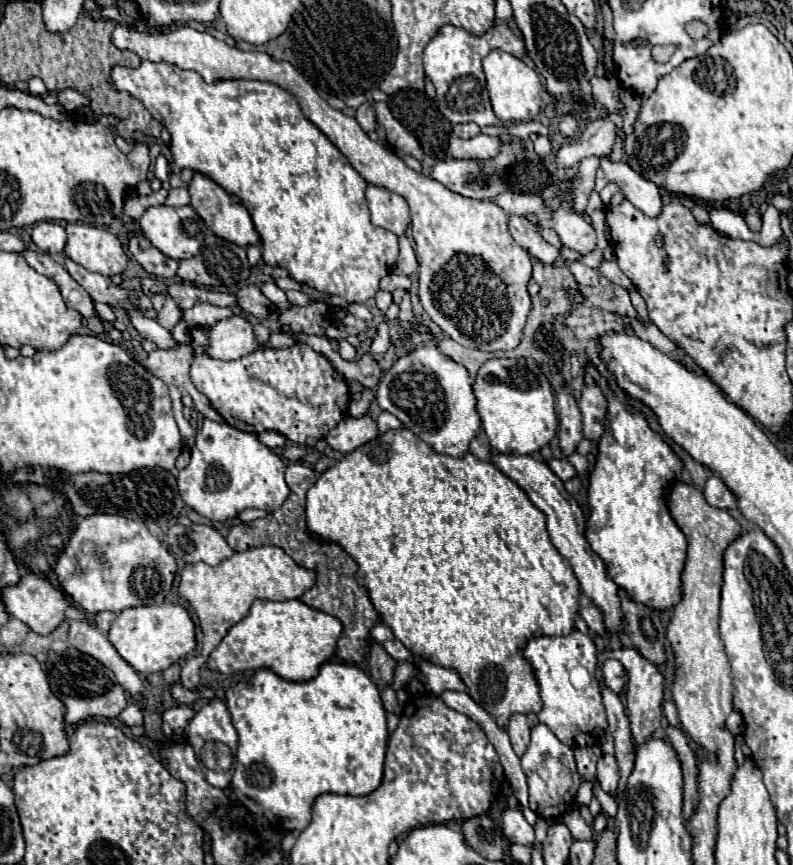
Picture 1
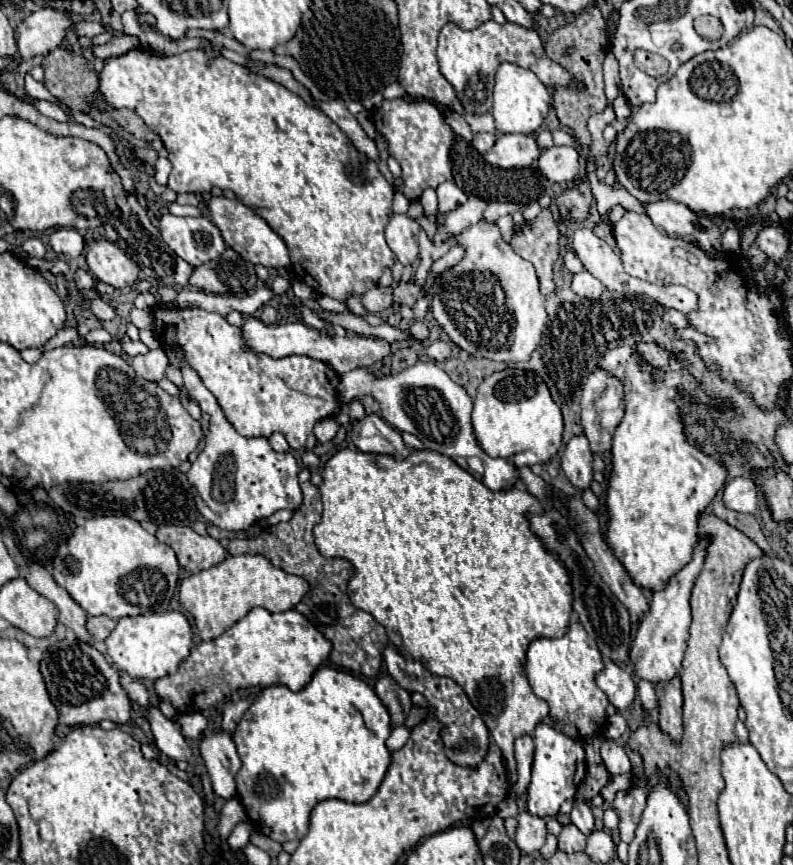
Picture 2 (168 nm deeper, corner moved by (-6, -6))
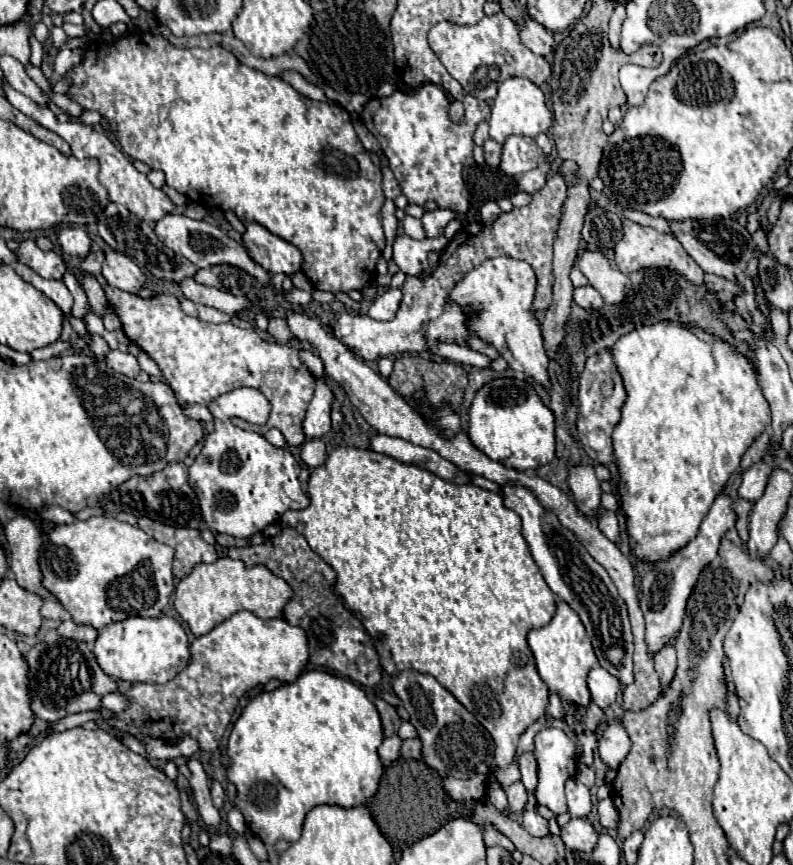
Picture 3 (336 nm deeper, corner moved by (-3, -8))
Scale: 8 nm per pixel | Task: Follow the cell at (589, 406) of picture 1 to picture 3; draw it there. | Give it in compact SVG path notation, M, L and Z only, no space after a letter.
M604 350L600 354L594 354L588 358L586 368L580 376L580 388L578 388L578 418L576 418L576 430L578 438L584 444L584 452L600 464L610 464L614 460L612 454L612 440L610 434L614 426L620 422L620 408L626 402L626 390L622 386L622 378L612 364L610 350Z

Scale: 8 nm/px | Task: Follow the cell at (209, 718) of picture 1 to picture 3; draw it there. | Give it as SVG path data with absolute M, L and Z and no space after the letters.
M216 778L212 780L212 786L210 786L210 790L212 790L212 800L214 800L214 806L216 806L216 808L222 808L226 794L224 794L224 788L222 788L222 784L220 784Z

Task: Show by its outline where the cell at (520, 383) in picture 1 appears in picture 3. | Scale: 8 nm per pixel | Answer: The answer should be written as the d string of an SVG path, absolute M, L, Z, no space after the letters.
M496 378L484 384L470 406L468 438L494 462L518 472L538 468L554 458L554 414L540 400L534 386L520 378Z

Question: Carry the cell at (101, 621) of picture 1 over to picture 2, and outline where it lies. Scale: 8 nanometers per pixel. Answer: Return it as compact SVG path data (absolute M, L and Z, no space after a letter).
M89 616L87 618L87 630L91 632L93 642L103 642L111 630L115 628L115 622L107 616Z

